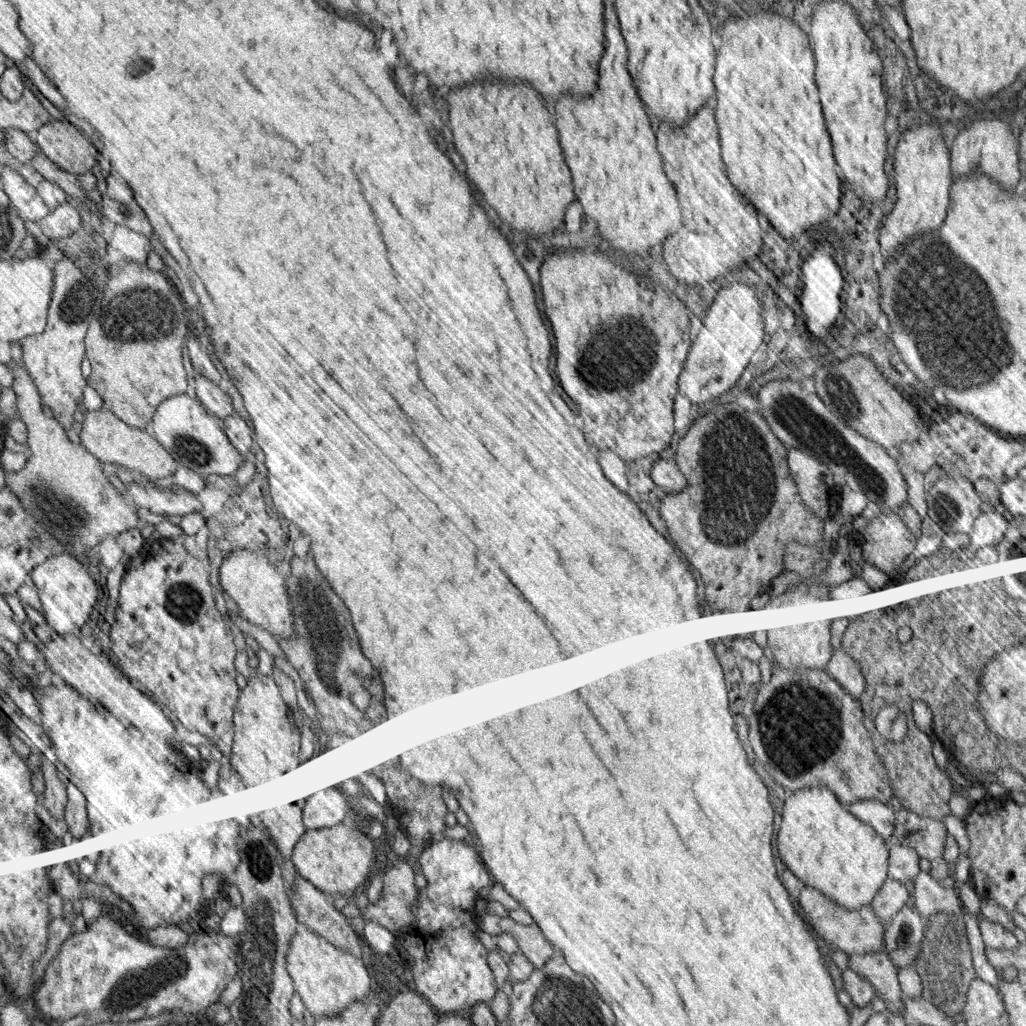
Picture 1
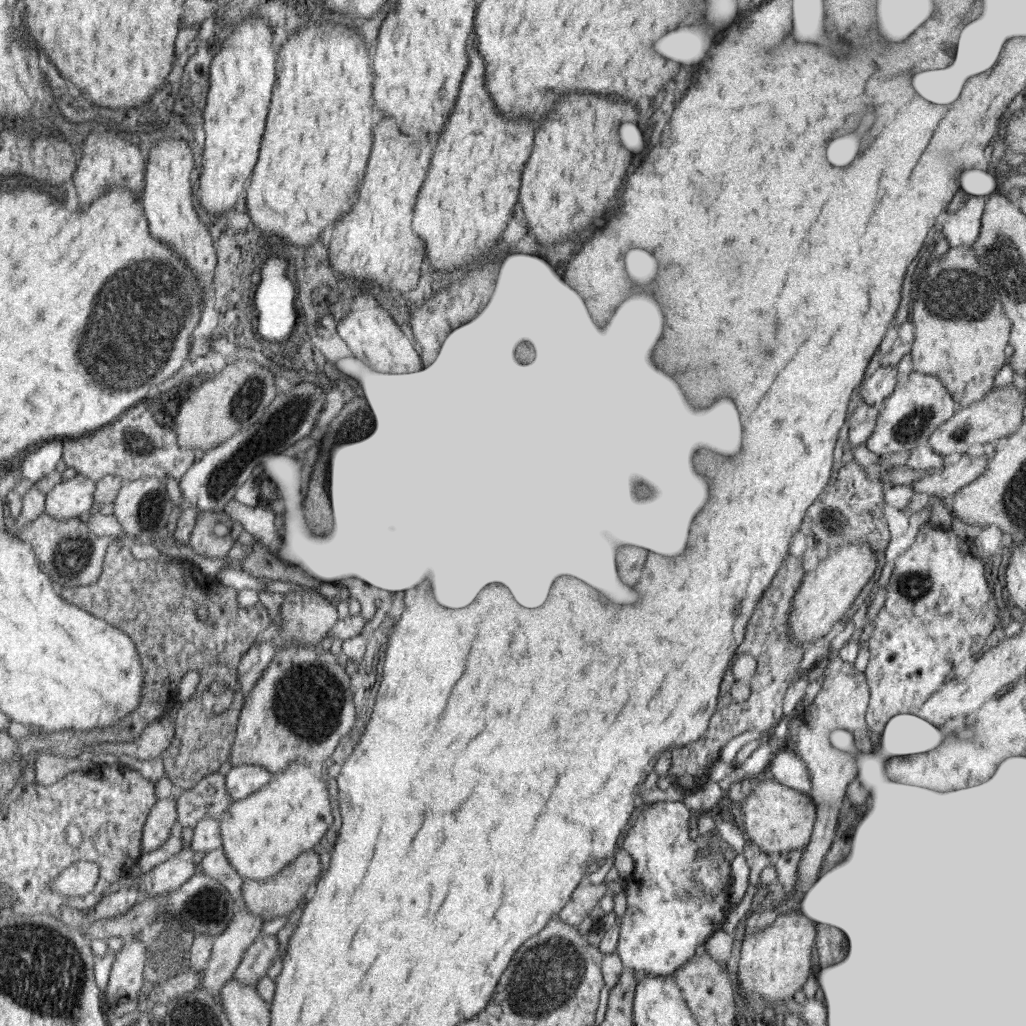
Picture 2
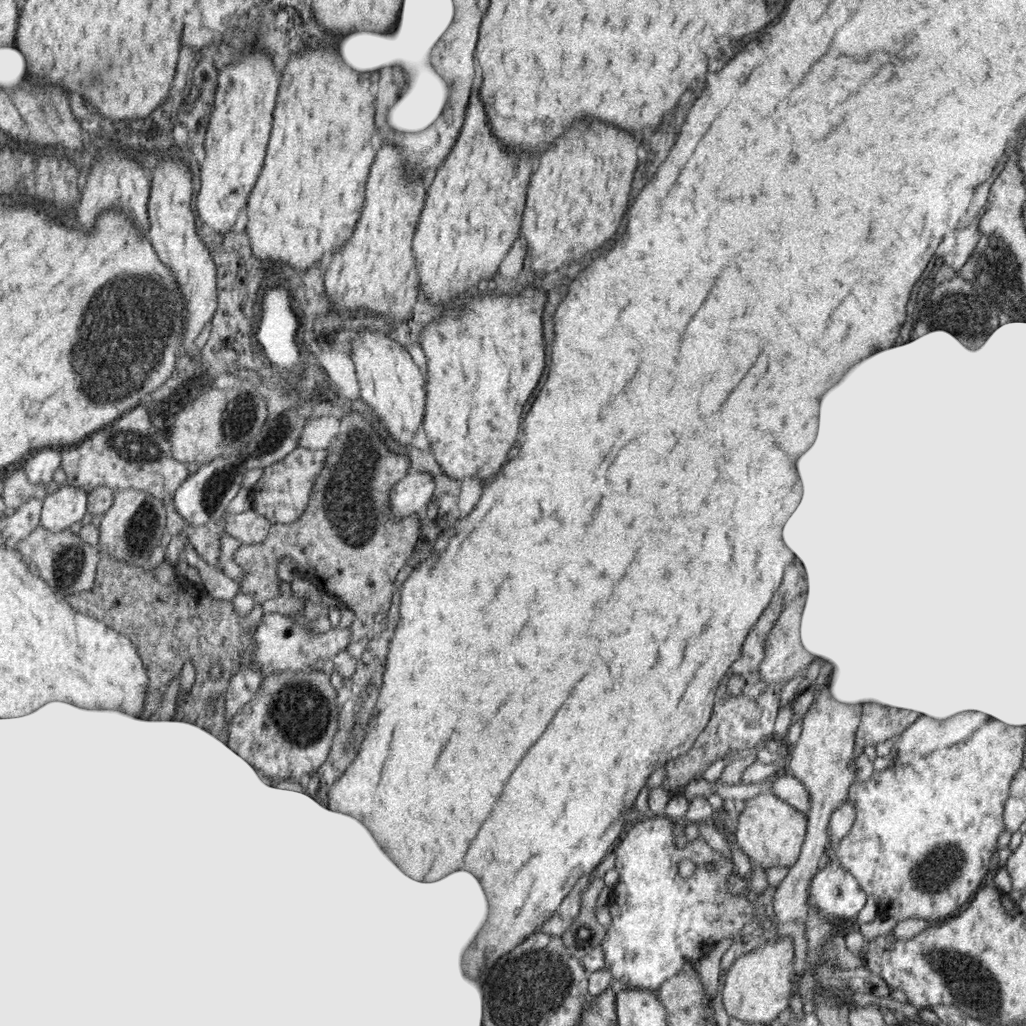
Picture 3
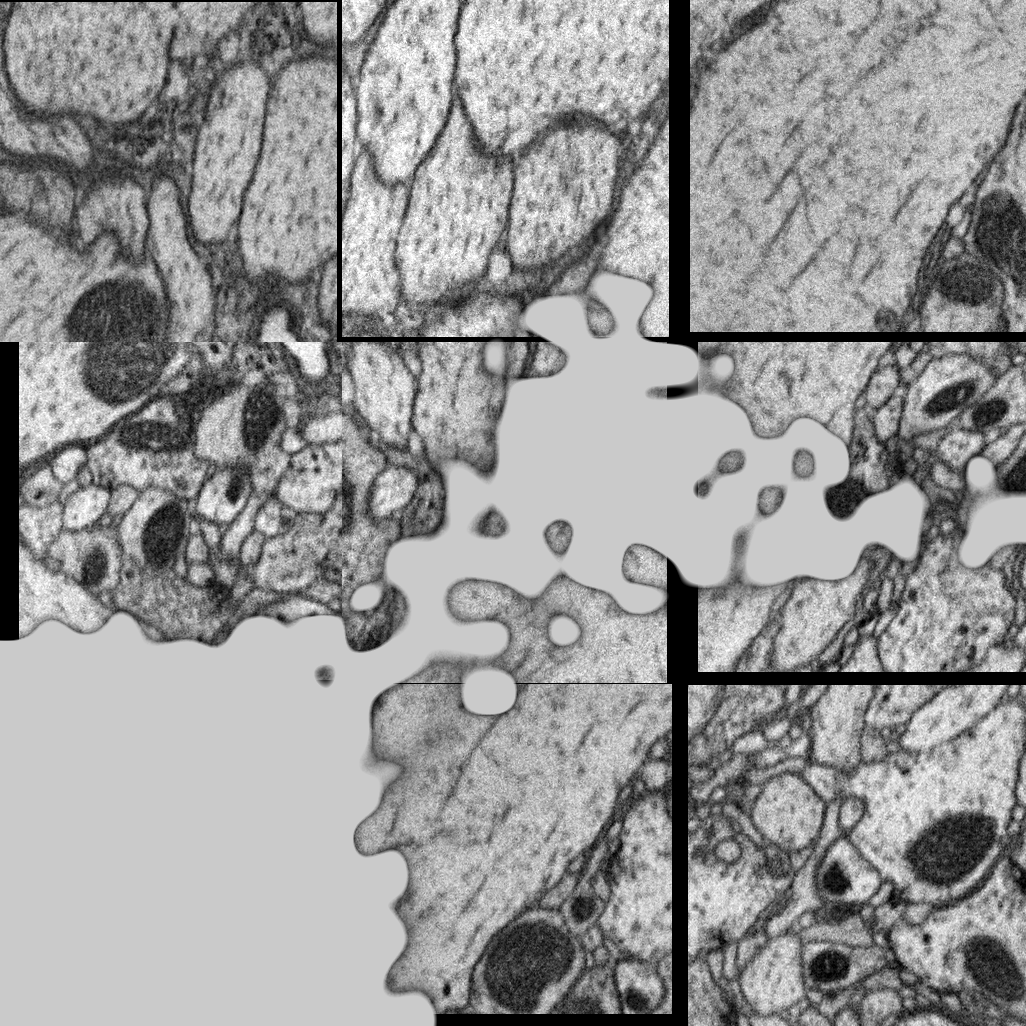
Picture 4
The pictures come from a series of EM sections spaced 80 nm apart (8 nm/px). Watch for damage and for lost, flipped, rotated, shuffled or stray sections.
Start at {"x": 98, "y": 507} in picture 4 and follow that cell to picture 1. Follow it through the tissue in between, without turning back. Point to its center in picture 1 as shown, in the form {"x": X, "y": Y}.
{"x": 1022, "y": 498}

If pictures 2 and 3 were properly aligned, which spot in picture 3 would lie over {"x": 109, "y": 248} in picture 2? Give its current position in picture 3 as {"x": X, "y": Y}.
{"x": 109, "y": 252}

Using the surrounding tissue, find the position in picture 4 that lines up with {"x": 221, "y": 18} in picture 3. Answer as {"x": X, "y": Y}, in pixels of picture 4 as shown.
{"x": 211, "y": 13}

